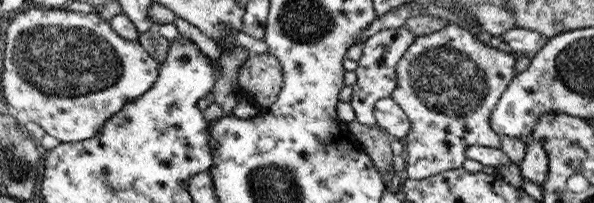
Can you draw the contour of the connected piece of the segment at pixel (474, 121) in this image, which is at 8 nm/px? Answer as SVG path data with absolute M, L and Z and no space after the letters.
M449 23L444 28L437 30L437 32L432 32L426 36L416 37L414 43L412 43L408 50L404 53L404 56L398 61L397 64L397 87L394 89L394 92L391 94L391 97L397 102L398 106L404 110L408 120L410 120L410 131L408 135L404 138L404 156L406 162L406 172L405 178L422 180L430 176L434 176L439 172L444 172L446 170L460 168L464 160L466 160L466 148L474 146L474 144L487 146L490 148L502 148L500 144L500 135L494 130L492 130L490 124L490 115L492 110L496 108L498 101L500 100L502 93L506 90L506 87L510 84L510 81L514 78L514 55L509 53L504 53L498 51L490 45L486 45L484 39L481 36L474 36L467 29L460 27L459 25Z

